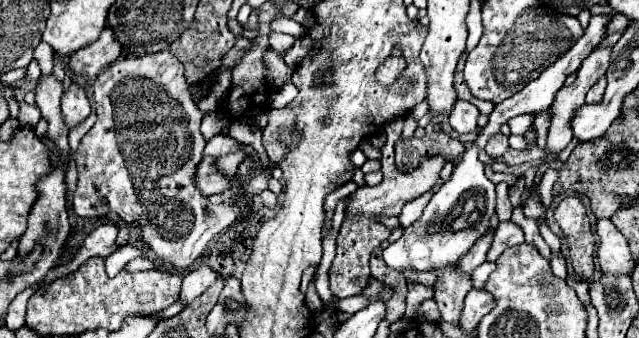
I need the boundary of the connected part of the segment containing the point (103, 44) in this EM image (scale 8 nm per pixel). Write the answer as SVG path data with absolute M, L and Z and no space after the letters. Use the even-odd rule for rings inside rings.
M105 28L101 36L95 40L95 44L85 46L85 50L81 48L73 52L73 56L69 58L69 70L77 76L95 78L105 66L117 60L119 52L121 52L119 40L113 36L113 32L109 32L109 28Z

